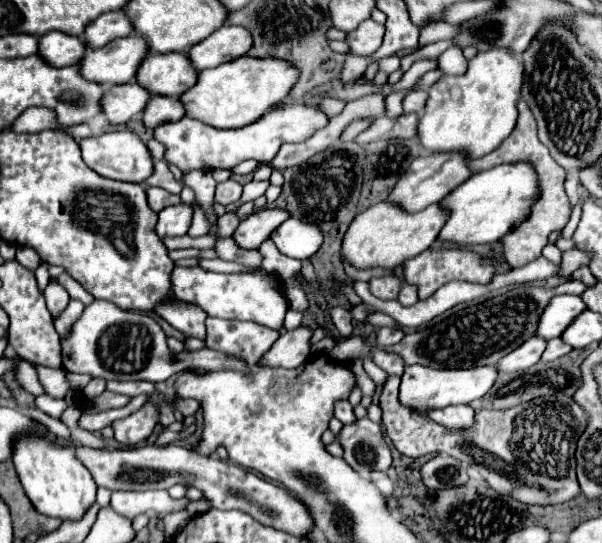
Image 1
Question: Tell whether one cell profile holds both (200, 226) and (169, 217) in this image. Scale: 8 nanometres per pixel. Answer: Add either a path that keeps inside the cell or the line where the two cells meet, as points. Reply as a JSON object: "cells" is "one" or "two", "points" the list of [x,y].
{"cells":"two","points":[[187,234],[193,219],[193,208],[190,205]]}

